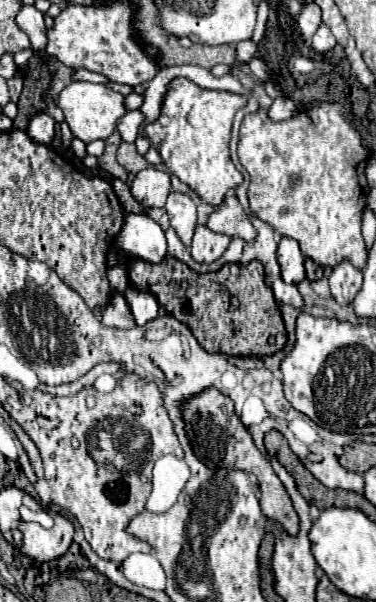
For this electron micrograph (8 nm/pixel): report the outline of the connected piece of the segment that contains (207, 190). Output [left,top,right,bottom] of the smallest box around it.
[146,77,246,207]

